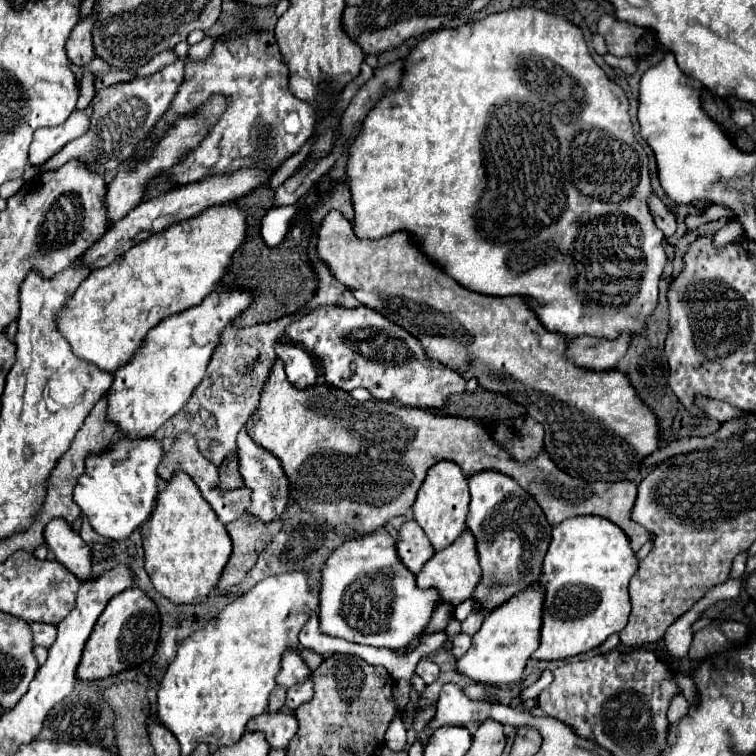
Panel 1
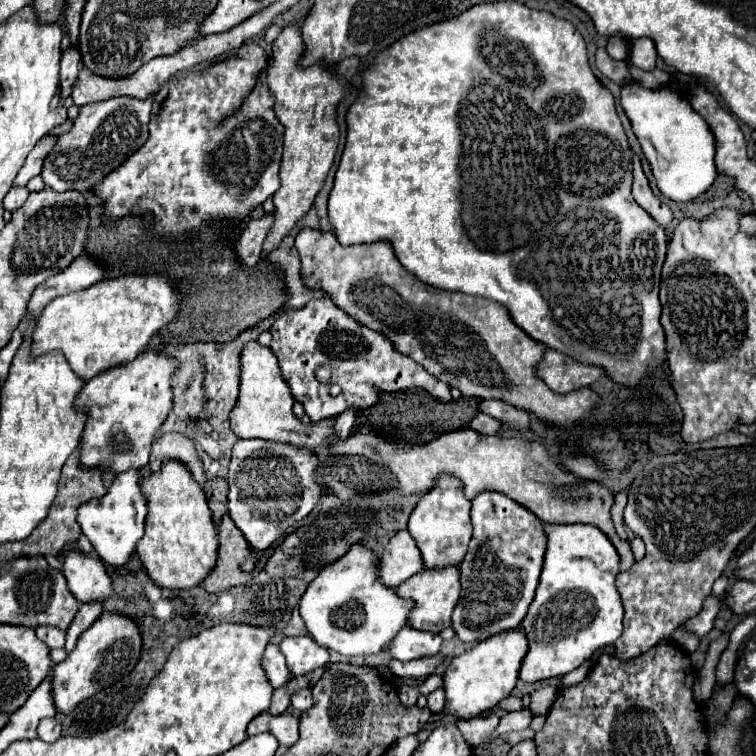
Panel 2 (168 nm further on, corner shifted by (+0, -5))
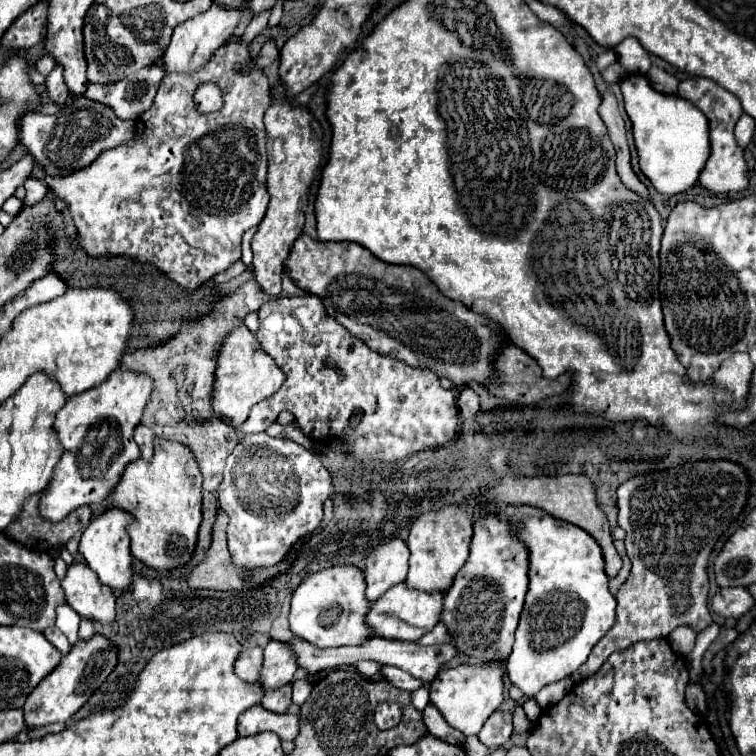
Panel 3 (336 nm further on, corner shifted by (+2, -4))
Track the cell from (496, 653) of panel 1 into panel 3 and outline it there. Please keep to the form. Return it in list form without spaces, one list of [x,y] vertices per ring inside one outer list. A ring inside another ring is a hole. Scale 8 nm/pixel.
[[[486,663],[486,665],[460,665],[442,671],[434,683],[428,685],[430,689],[430,705],[434,705],[446,723],[466,737],[476,735],[486,719],[500,707],[504,699],[504,669],[500,663]]]

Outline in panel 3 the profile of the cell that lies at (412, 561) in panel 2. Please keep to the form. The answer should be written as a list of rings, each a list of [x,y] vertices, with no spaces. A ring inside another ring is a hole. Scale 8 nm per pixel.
[[[390,539],[378,545],[366,559],[364,579],[366,579],[366,599],[372,603],[384,595],[390,587],[406,579],[408,567],[408,547],[402,539]]]

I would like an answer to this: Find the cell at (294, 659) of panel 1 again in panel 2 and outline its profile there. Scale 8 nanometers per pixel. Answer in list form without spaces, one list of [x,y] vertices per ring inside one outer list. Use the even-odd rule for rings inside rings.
[[[268,644],[266,652],[264,652],[264,670],[266,670],[266,676],[272,684],[272,688],[280,688],[292,680],[292,672],[290,672],[286,658],[280,652],[278,644]]]

